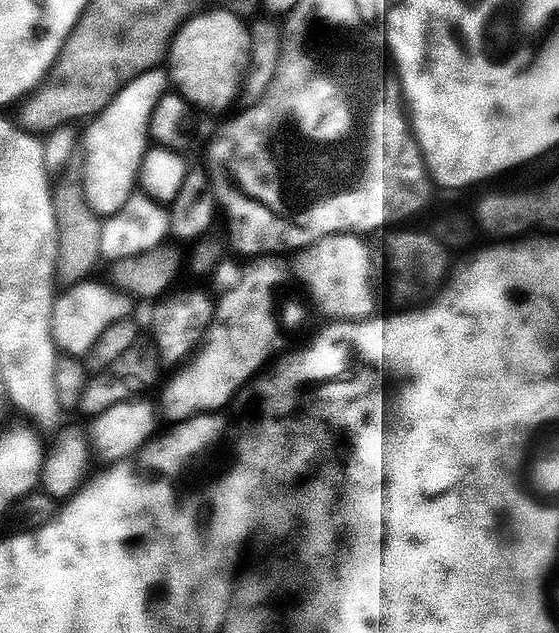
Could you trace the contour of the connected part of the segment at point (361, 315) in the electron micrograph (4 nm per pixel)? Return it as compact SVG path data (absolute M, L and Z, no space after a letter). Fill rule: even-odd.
M327 236L307 248L297 251L292 260L290 276L304 287L307 303L324 316L344 322L368 322L380 300L376 297L376 276L372 273L372 252L367 239L354 236Z

